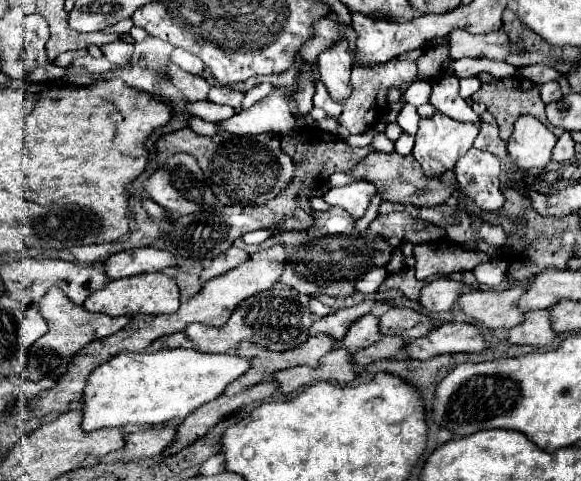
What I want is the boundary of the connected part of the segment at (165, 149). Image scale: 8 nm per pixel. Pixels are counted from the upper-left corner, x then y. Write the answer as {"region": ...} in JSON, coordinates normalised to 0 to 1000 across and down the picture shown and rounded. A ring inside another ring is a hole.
{"region":[[[329,266],[284,279],[267,295],[270,337],[281,345],[294,320],[322,316],[336,324],[353,362],[353,378],[363,387],[370,412],[394,428],[449,428],[473,412],[504,370],[508,341],[494,320],[480,312],[480,287],[473,279],[446,279],[439,287],[404,291],[391,274],[370,283],[343,283]]]}

